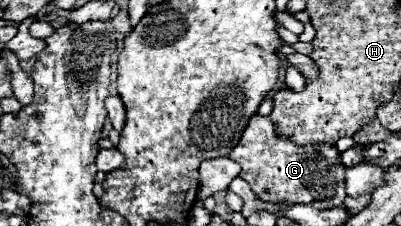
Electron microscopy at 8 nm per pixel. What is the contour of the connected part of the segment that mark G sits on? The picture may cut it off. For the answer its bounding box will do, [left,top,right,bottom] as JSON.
[230,114,346,210]

